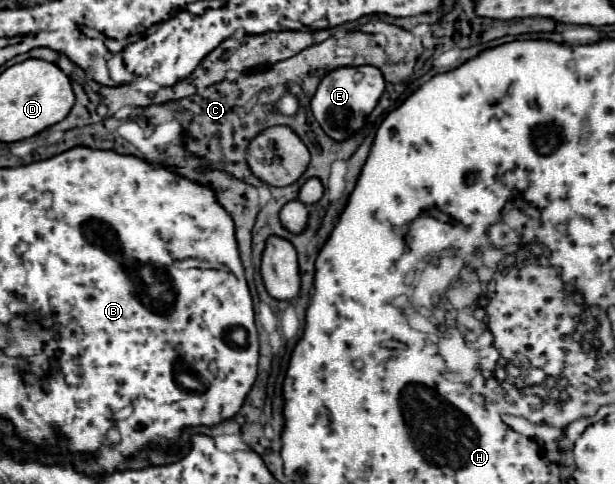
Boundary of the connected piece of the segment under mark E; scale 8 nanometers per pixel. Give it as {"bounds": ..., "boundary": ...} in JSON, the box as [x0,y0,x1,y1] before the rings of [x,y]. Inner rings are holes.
{"bounds":[311,65,385,141],"boundary":[[[363,65],[363,73],[357,67],[339,67],[323,77],[317,93],[311,99],[311,111],[321,125],[321,129],[335,141],[345,141],[355,135],[363,125],[367,115],[375,109],[379,97],[385,91],[385,79],[377,67]],[[361,75],[357,81],[355,77]]]}

